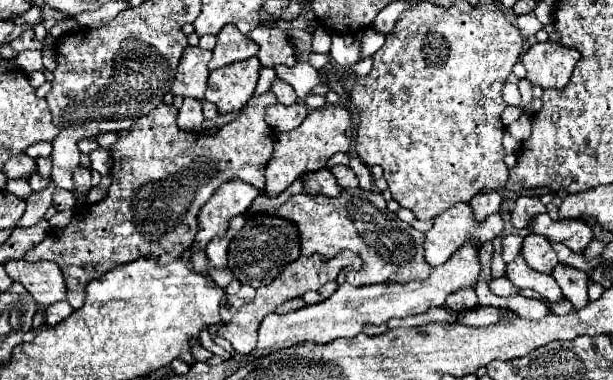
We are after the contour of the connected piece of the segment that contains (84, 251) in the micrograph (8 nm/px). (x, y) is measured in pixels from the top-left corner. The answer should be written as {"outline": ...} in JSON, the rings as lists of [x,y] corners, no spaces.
{"outline":[[[273,91],[253,97],[247,105],[247,111],[239,119],[223,125],[215,135],[179,129],[177,109],[173,109],[173,105],[161,103],[149,115],[141,117],[131,129],[119,131],[119,141],[111,151],[113,183],[107,191],[107,197],[101,203],[87,205],[79,213],[75,213],[65,229],[51,229],[37,247],[29,249],[23,255],[23,261],[55,261],[61,267],[63,277],[69,285],[67,301],[73,309],[83,307],[89,281],[99,279],[121,263],[131,263],[139,257],[155,259],[157,265],[169,265],[177,261],[195,239],[197,211],[209,201],[209,197],[217,191],[221,183],[241,179],[243,183],[249,183],[263,191],[263,167],[273,147],[273,129],[265,123],[263,117],[265,109],[273,103],[277,103]]]}

